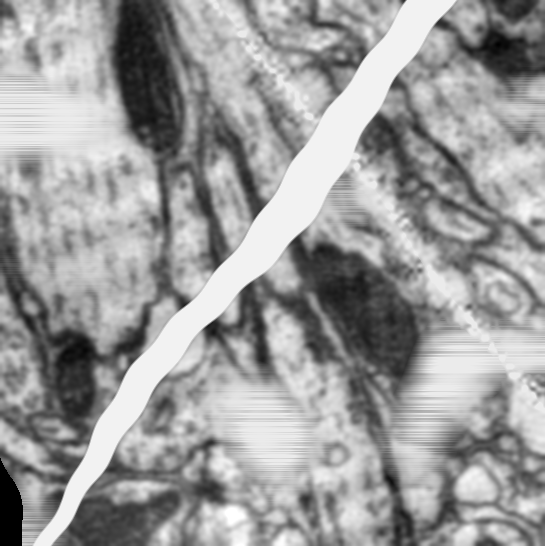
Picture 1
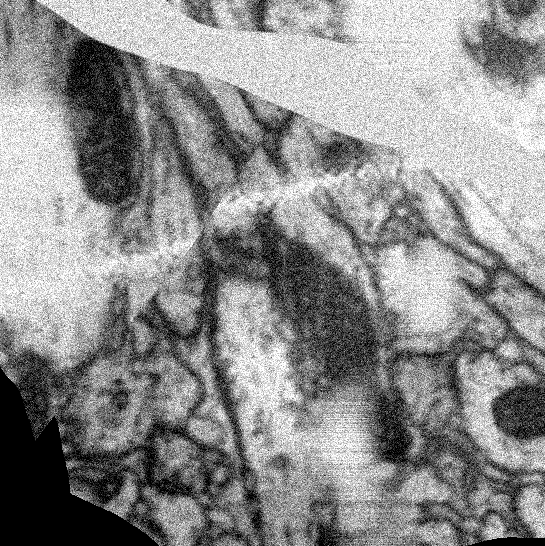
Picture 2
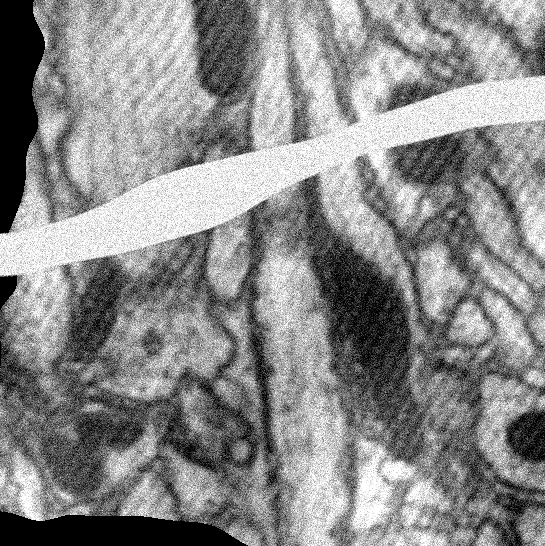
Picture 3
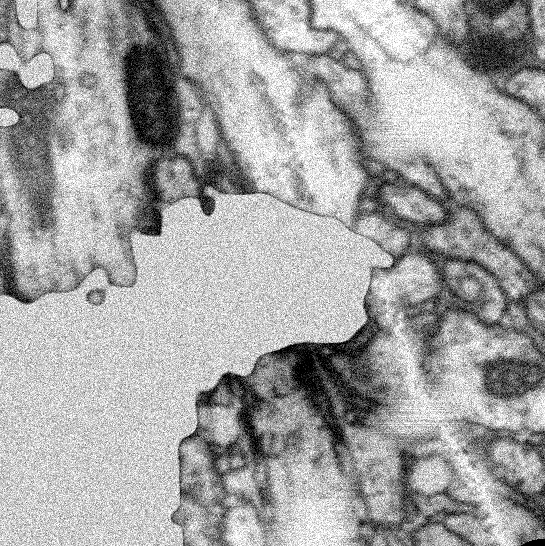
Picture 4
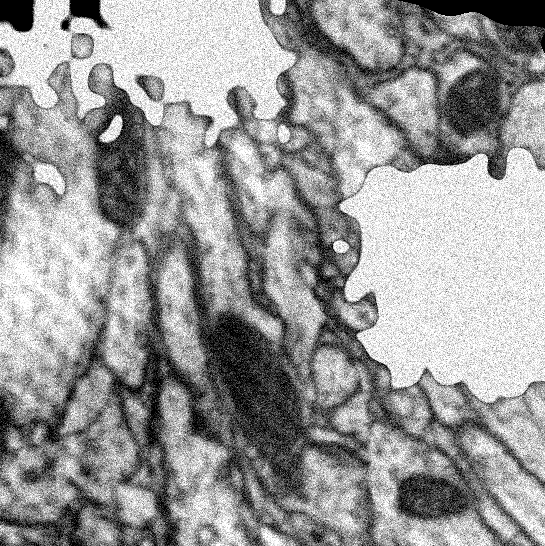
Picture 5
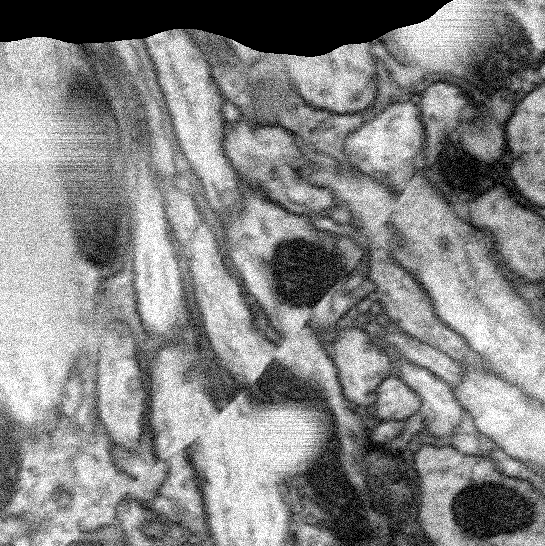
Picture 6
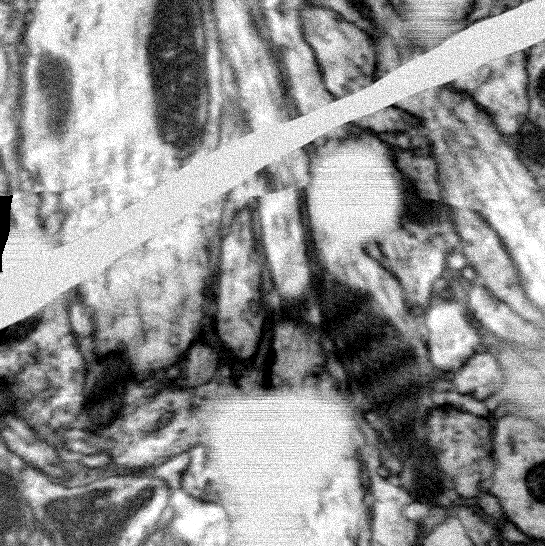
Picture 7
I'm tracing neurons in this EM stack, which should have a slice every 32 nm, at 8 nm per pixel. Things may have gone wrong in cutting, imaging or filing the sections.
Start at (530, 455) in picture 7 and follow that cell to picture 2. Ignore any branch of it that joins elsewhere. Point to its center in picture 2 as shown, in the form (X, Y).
(523, 423)

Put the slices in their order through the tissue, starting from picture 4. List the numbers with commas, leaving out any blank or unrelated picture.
4, 5, 1, 7, 2, 3, 6

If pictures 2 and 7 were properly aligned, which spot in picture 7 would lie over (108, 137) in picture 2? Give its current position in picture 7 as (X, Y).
(181, 72)

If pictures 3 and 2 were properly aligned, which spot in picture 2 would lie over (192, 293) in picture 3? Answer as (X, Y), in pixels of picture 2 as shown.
(149, 335)

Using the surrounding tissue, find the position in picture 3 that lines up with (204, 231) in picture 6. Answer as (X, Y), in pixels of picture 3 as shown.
(325, 66)

